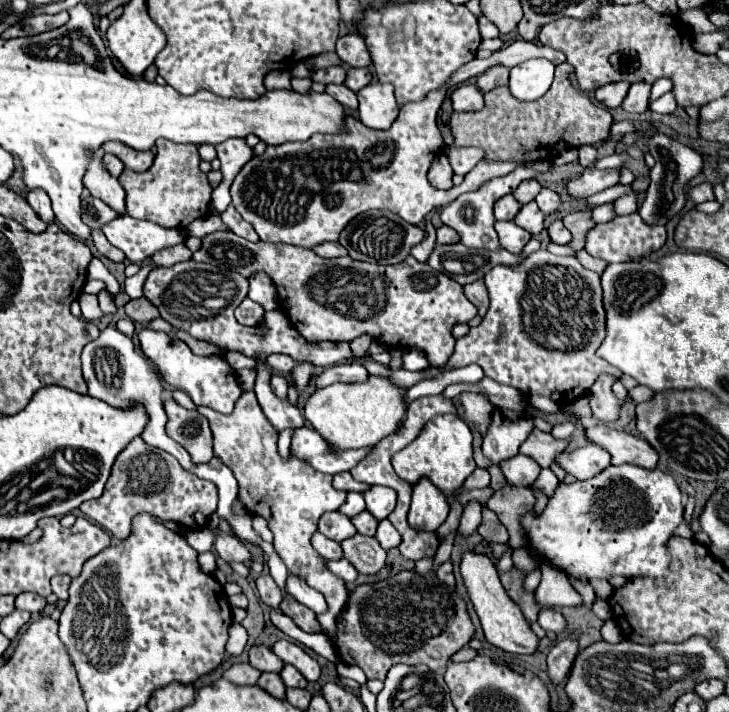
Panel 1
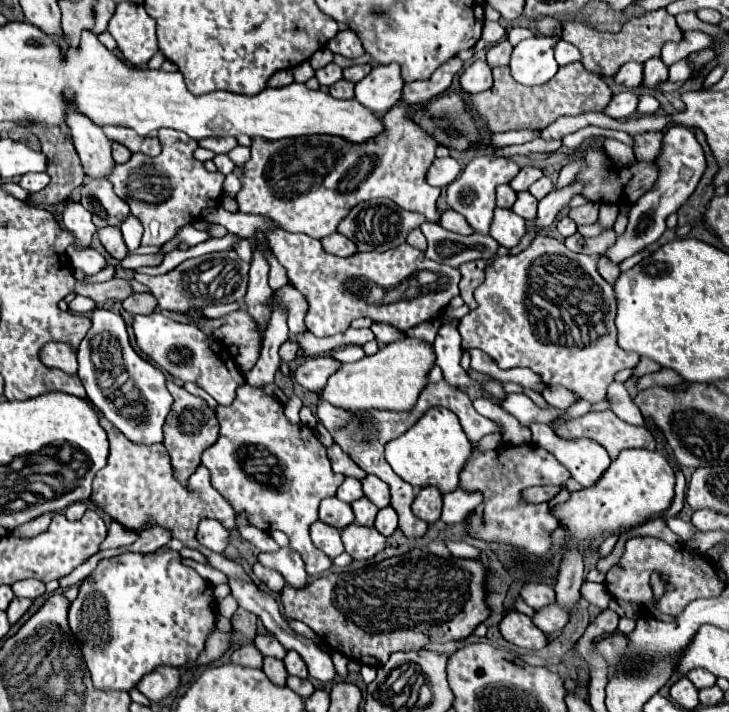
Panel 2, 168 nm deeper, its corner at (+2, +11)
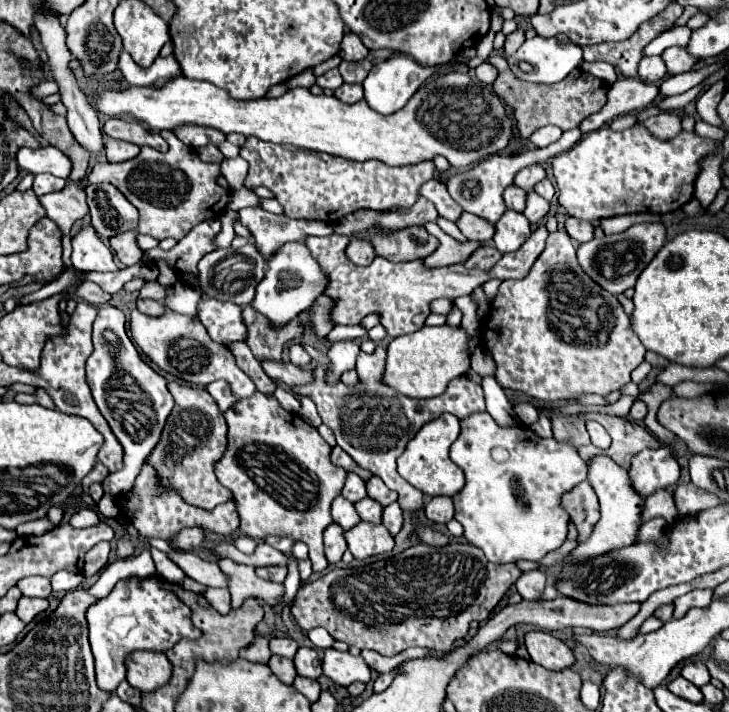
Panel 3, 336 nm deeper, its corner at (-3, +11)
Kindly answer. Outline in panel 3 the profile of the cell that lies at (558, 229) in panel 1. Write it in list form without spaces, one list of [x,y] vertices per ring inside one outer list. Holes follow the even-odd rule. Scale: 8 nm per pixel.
[[[567,217],[565,227],[567,227],[569,237],[579,241],[579,243],[585,243],[585,241],[593,239],[593,225],[589,221],[579,221],[575,217]]]

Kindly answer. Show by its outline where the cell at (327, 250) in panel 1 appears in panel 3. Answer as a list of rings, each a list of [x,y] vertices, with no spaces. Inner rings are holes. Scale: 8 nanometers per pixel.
[[[353,237],[345,249],[345,255],[349,261],[353,261],[355,265],[369,265],[375,257],[375,251],[373,251],[373,245],[365,239],[357,239]]]

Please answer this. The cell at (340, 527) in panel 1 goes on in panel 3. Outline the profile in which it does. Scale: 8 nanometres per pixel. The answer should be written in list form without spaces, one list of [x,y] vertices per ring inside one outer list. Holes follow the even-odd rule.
[[[335,497],[333,503],[331,503],[331,515],[333,515],[333,521],[339,523],[345,531],[355,527],[361,519],[357,517],[357,511],[353,507],[351,501],[343,499],[343,497]]]

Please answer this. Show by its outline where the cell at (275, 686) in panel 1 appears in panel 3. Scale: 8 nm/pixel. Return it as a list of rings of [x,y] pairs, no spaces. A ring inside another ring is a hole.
[[[273,655],[273,657],[269,659],[267,665],[269,665],[271,671],[275,673],[275,677],[277,677],[281,683],[285,683],[285,685],[291,685],[293,679],[297,677],[297,673],[295,673],[295,665],[293,665],[291,659],[285,659],[285,657],[277,657],[277,655]]]

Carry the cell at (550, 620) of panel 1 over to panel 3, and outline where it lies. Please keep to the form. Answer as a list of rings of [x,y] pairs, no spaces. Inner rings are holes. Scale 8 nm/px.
[[[527,571],[515,583],[519,595],[527,601],[539,601],[545,589],[545,573],[543,571]]]

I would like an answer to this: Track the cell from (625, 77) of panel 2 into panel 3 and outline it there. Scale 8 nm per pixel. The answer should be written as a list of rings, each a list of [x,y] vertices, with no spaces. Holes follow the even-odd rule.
[[[643,57],[639,63],[639,79],[645,83],[655,83],[665,77],[665,65],[661,57]]]

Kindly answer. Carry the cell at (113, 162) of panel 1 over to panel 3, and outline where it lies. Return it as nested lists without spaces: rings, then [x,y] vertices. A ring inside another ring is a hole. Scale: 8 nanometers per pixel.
[[[107,139],[105,151],[107,151],[107,161],[109,163],[129,161],[129,159],[139,155],[139,147],[137,145],[127,143],[127,141],[117,141],[117,139]]]

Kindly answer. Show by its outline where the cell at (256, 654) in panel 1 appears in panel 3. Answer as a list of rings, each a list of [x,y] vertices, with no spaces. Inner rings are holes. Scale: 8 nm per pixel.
[[[283,637],[283,639],[271,639],[271,653],[273,655],[279,655],[279,657],[287,657],[287,659],[293,659],[293,655],[297,653],[299,645],[289,639],[289,637]]]

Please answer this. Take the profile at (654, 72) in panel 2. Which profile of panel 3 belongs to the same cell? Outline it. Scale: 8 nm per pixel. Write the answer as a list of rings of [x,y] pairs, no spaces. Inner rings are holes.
[[[669,47],[661,53],[663,63],[667,65],[667,75],[677,75],[689,71],[697,61],[685,51],[685,47]]]

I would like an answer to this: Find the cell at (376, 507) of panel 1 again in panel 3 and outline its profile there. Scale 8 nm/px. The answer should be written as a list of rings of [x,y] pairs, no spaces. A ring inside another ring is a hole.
[[[375,475],[367,481],[367,493],[369,493],[371,499],[375,499],[377,503],[381,503],[383,507],[387,507],[389,503],[397,501],[397,493],[391,491],[391,489],[387,489],[385,483],[379,477],[375,477]]]

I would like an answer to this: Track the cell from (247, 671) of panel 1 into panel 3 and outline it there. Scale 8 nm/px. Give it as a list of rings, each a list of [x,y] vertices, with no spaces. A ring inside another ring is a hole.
[[[255,637],[251,645],[243,647],[243,651],[239,653],[239,657],[247,659],[247,661],[255,661],[255,663],[267,663],[269,657],[271,657],[269,639],[267,637]]]

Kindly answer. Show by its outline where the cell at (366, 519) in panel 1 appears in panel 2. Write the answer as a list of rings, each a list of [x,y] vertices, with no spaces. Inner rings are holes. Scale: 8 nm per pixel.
[[[366,497],[354,501],[352,503],[352,509],[354,509],[354,515],[356,515],[356,523],[358,525],[366,525],[366,527],[372,527],[374,525],[378,507],[374,503],[370,503]]]

